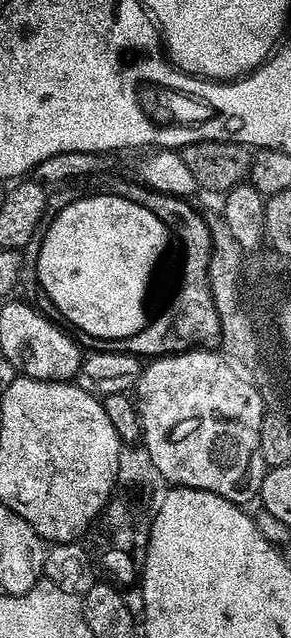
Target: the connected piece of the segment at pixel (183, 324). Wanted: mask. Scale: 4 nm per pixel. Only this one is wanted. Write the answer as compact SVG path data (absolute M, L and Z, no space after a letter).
M150 189L150 201L144 207L152 211L166 224L171 234L178 236L186 258L182 261L182 286L178 294L170 301L170 306L158 318L147 320L146 326L134 334L132 352L139 359L157 359L169 357L175 353L191 351L214 351L221 343L221 321L217 315L216 303L213 302L212 291L209 287L209 259L212 255L212 237L209 234L205 216L190 206L189 200L173 197L160 191Z

